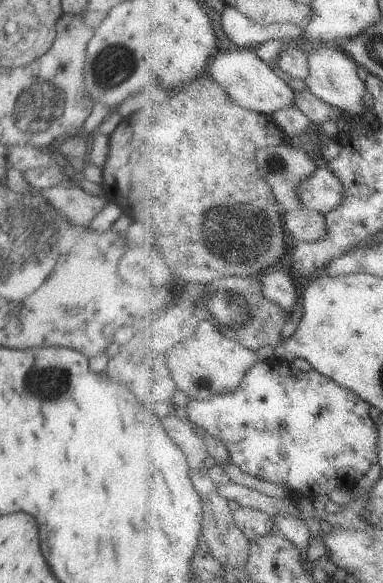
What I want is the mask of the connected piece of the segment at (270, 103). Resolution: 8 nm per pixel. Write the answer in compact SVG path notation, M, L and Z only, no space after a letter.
M256 48L231 53L223 51L216 56L208 74L217 80L229 97L241 107L273 116L278 111L296 104L296 90L272 65L267 65L259 58Z

